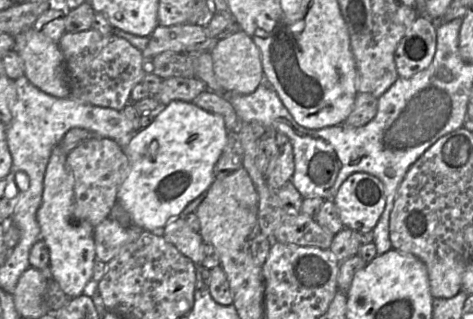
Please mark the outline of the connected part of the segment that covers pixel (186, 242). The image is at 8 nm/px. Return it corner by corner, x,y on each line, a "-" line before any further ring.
183,217
168,221
163,228
164,239
174,245
178,251
194,264
201,264
203,243
199,233
191,230

